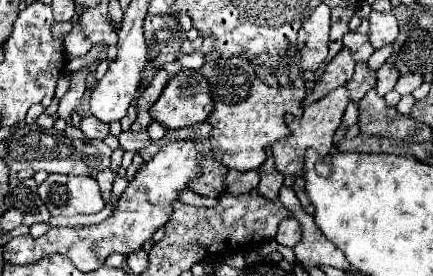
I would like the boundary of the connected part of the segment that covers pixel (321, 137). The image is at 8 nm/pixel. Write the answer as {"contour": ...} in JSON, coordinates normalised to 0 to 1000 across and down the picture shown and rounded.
{"contour":[[[788,312],[774,333],[760,333],[737,370],[723,370],[723,377],[704,384],[704,413],[695,428],[686,428],[677,413],[658,420],[658,449],[672,471],[672,486],[630,522],[635,601],[654,638],[681,638],[686,645],[686,638],[700,630],[700,558],[704,558],[709,536],[727,536],[741,565],[751,565],[769,536],[769,486],[792,435],[792,413],[797,413],[797,391],[801,391],[806,362],[811,362],[811,348],[801,341],[801,319]]]}

